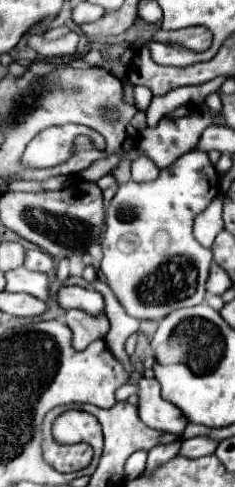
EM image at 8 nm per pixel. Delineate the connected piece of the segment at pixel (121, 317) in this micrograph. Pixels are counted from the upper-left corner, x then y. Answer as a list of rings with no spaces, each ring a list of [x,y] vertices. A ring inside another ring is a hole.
[[[96,277],[92,281],[92,287],[96,291],[100,291],[104,295],[104,301],[106,301],[106,313],[108,313],[108,319],[110,319],[110,331],[108,331],[108,337],[106,337],[106,345],[108,349],[114,353],[114,357],[124,365],[124,367],[130,367],[130,357],[126,355],[124,351],[124,343],[126,339],[138,331],[140,327],[140,321],[130,317],[122,305],[118,305],[114,293],[110,291],[110,287],[100,279]]]

